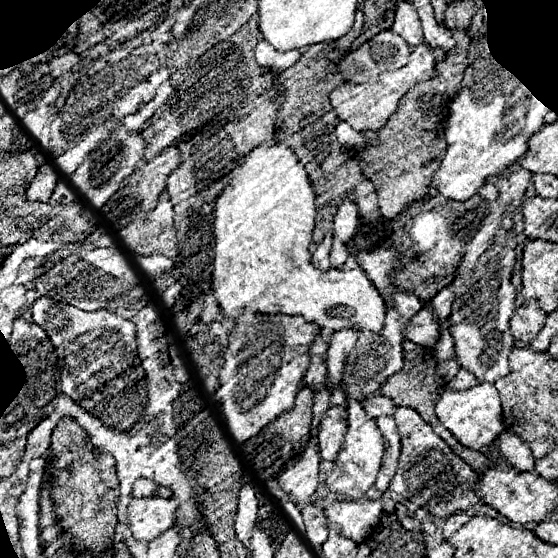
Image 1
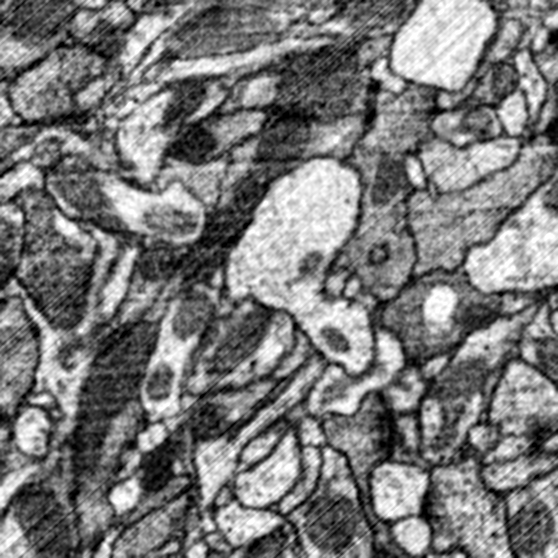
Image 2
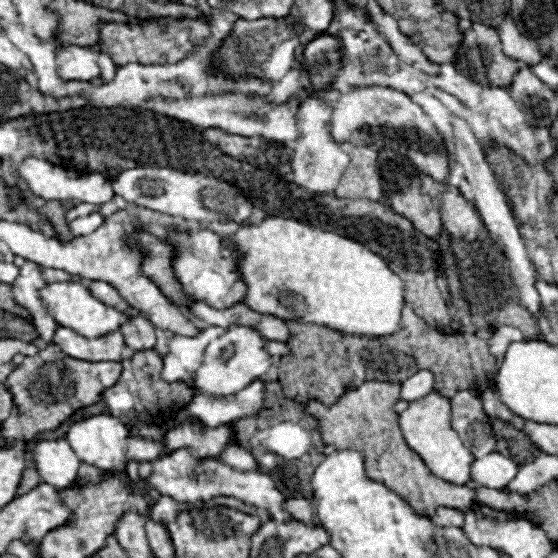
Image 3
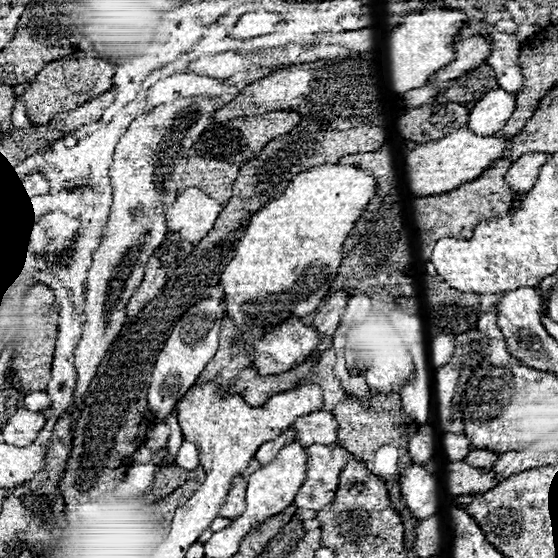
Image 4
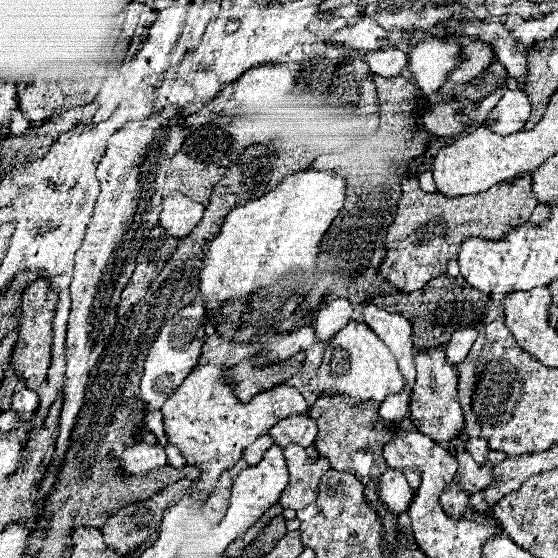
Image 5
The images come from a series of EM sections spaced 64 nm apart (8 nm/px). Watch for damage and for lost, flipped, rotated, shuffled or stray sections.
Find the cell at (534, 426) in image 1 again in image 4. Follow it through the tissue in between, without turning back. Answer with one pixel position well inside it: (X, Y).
(473, 555)

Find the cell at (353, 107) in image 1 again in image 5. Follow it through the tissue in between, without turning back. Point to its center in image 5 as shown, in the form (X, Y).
(480, 160)

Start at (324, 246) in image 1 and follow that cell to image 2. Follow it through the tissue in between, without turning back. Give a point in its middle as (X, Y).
(336, 282)

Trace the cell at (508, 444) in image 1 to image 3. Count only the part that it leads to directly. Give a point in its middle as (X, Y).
(58, 465)

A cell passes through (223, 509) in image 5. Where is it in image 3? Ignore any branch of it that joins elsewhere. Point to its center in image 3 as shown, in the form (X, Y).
(53, 276)

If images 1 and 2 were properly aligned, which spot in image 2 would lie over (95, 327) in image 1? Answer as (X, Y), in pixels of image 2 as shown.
(71, 239)

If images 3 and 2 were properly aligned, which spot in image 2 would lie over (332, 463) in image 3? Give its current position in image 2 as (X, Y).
(470, 268)

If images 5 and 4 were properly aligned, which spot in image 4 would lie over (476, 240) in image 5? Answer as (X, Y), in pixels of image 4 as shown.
(449, 241)

